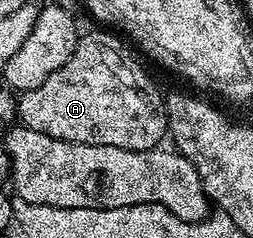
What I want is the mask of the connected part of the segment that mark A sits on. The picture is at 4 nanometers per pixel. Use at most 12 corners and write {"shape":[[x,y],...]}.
{"shape":[[114,31],[87,32],[22,127],[144,152],[167,131],[164,93]]}

